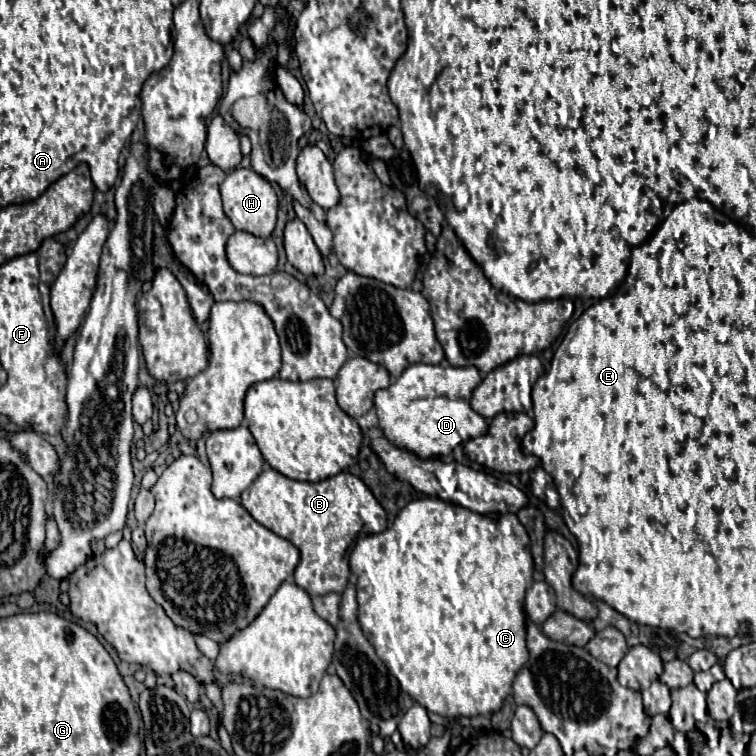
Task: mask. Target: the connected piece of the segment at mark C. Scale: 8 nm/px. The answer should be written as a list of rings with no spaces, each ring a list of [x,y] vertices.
[[[424,497],[408,503],[394,519],[392,527],[376,533],[366,535],[356,541],[356,547],[350,555],[350,571],[356,575],[356,593],[358,593],[358,621],[366,635],[366,639],[376,647],[376,655],[384,661],[388,671],[400,681],[400,687],[422,707],[430,713],[438,713],[444,717],[474,717],[474,715],[492,715],[496,713],[506,695],[512,689],[512,681],[518,669],[528,661],[526,649],[526,615],[524,615],[524,593],[532,585],[534,561],[530,553],[530,537],[524,525],[518,521],[514,513],[506,513],[500,517],[480,515],[460,505],[446,503],[436,497]]]

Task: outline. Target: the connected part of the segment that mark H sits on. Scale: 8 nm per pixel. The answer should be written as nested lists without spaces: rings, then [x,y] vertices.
[[[234,169],[220,185],[222,193],[222,203],[224,203],[224,213],[232,221],[232,225],[238,231],[252,233],[256,237],[270,237],[276,225],[276,211],[278,211],[278,199],[272,189],[272,185],[256,175],[252,169]]]

